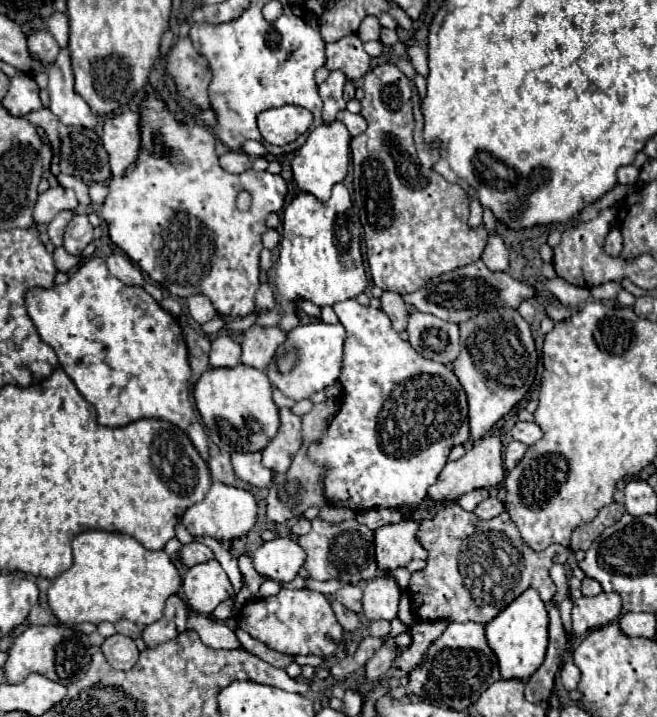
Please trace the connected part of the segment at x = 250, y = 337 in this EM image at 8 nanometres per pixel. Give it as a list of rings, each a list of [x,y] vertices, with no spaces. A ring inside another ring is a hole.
[[[253,324],[245,332],[245,338],[241,342],[243,346],[241,362],[257,370],[265,370],[279,344],[283,344],[283,340],[287,340],[287,330],[283,330],[281,326]]]

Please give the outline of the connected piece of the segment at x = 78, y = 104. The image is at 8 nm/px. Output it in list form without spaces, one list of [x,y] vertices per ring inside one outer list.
[[[61,50],[57,60],[47,70],[49,76],[49,98],[51,112],[59,116],[59,120],[67,126],[83,126],[93,128],[97,118],[91,112],[89,104],[75,92],[73,88],[73,72],[69,62],[69,50]]]

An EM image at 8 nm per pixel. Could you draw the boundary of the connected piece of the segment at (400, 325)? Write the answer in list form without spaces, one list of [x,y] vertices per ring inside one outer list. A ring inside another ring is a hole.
[[[383,292],[383,296],[379,300],[381,300],[381,310],[389,316],[391,324],[395,324],[395,330],[397,332],[403,332],[407,328],[409,312],[405,310],[405,302],[403,302],[401,294]]]

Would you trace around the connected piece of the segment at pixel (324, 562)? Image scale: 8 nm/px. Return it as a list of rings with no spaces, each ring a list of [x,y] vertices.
[[[321,518],[311,520],[313,528],[309,534],[299,536],[301,548],[307,552],[305,570],[315,580],[339,580],[343,584],[361,584],[377,576],[379,568],[375,564],[375,532],[355,518],[339,524],[329,524]]]

